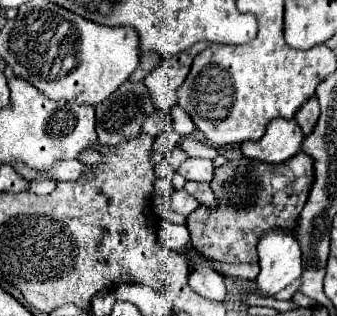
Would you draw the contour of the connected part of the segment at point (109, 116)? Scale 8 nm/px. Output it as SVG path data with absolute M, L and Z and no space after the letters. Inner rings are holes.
M126 81L124 85L120 85L120 89L116 89L106 101L102 101L100 105L96 105L96 133L98 133L98 143L100 145L118 145L122 141L128 139L136 139L136 135L140 135L140 127L146 121L148 115L152 115L154 103L150 99L148 89L144 87L144 83L136 83L136 81Z

